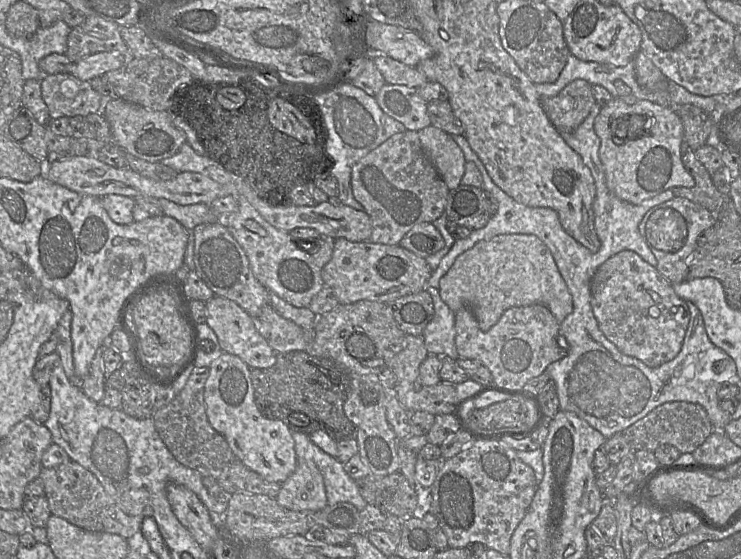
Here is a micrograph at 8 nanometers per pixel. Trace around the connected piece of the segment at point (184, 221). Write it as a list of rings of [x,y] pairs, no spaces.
[[[160,198],[159,202],[164,215],[174,218],[188,231],[193,231],[200,224],[216,221],[209,205],[203,203],[179,205],[165,198]]]

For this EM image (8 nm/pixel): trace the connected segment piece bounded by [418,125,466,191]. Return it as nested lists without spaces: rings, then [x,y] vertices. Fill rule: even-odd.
[[[432,125],[418,131],[418,136],[424,153],[449,190],[456,189],[465,173],[466,159],[461,148],[450,134]]]

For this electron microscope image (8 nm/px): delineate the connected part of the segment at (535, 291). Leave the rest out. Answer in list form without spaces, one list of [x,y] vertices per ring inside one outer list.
[[[501,234],[477,242],[455,259],[450,269],[440,278],[438,291],[452,312],[456,313],[463,307],[470,308],[479,328],[484,332],[493,327],[504,311],[511,307],[542,304],[551,311],[559,324],[573,310],[572,296],[550,250],[537,236],[528,234]]]

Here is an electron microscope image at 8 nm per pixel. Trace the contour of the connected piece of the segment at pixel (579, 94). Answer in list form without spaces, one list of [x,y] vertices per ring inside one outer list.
[[[576,79],[566,85],[558,95],[541,98],[543,109],[559,132],[574,132],[586,119],[596,103],[592,85]]]

